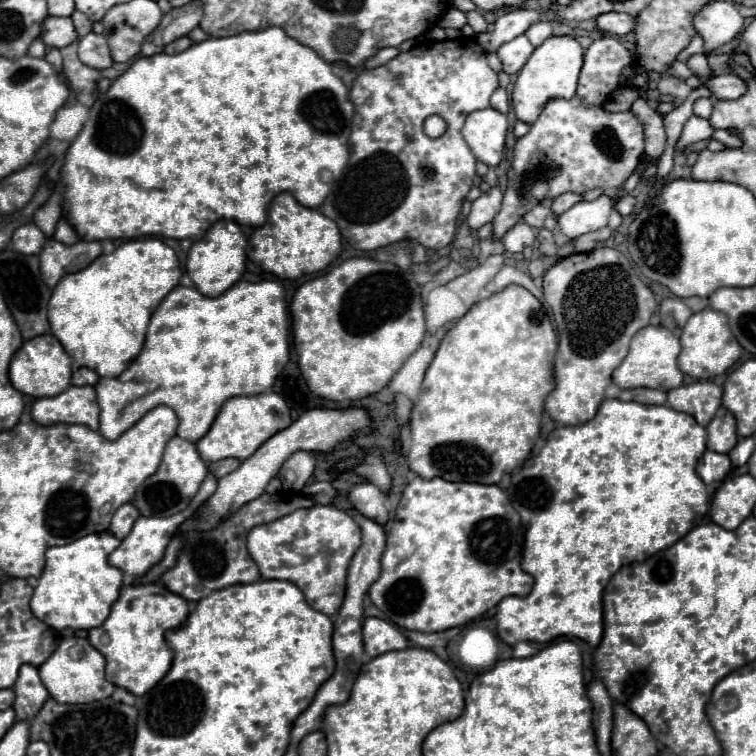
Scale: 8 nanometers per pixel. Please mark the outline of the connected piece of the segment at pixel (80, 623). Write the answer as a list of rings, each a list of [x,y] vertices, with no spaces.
[[[107,532],[79,538],[65,546],[53,546],[45,552],[45,568],[31,598],[33,614],[55,630],[91,630],[103,624],[111,606],[119,600],[123,572],[107,562],[109,554],[121,542]]]

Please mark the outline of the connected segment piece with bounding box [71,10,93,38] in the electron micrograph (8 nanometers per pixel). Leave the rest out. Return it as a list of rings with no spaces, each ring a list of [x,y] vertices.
[[[73,12],[73,24],[75,24],[75,30],[77,30],[77,34],[79,34],[79,38],[81,36],[85,36],[85,34],[89,34],[91,30],[93,30],[93,22],[87,18],[87,16],[83,16],[83,12]]]

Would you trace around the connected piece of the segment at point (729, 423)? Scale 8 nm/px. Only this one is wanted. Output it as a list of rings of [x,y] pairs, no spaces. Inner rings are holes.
[[[719,408],[707,426],[707,450],[727,454],[739,442],[735,430],[735,416],[727,408]]]

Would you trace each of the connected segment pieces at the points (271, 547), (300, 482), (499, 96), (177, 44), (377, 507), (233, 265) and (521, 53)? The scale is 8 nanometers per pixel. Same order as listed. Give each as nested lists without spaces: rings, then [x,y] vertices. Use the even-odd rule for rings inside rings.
[[[323,504],[295,510],[293,514],[287,514],[269,524],[259,524],[259,526],[251,528],[251,532],[247,536],[247,550],[249,550],[251,558],[255,560],[255,564],[259,566],[261,578],[293,582],[305,594],[307,604],[311,604],[311,608],[315,608],[327,616],[335,616],[343,604],[347,566],[359,546],[361,546],[361,530],[359,530],[357,522],[345,510],[341,510],[337,506],[323,506]]]
[[[299,450],[285,460],[285,464],[281,466],[281,472],[279,472],[279,480],[283,482],[285,490],[301,492],[305,488],[307,480],[313,476],[313,468],[315,468],[313,456],[309,452]]]
[[[497,88],[493,92],[493,96],[491,96],[491,108],[507,114],[507,110],[509,110],[509,96],[507,96],[507,92],[503,88]]]
[[[183,36],[183,38],[177,38],[177,40],[173,40],[171,44],[167,44],[165,52],[167,52],[167,54],[177,54],[177,52],[187,50],[191,44],[193,44],[193,42],[191,42],[187,36]]]
[[[359,482],[353,484],[347,492],[349,502],[367,518],[385,524],[389,520],[389,512],[385,508],[385,494],[371,482]]]
[[[219,220],[209,228],[209,232],[197,240],[187,254],[187,274],[195,282],[197,290],[205,296],[219,296],[235,282],[241,280],[245,272],[245,246],[247,238],[239,224],[233,220]]]
[[[517,36],[515,40],[503,44],[497,50],[497,56],[503,62],[503,70],[507,74],[517,74],[525,66],[525,62],[529,60],[529,56],[531,56],[533,50],[535,48],[531,46],[531,42],[525,36]]]

